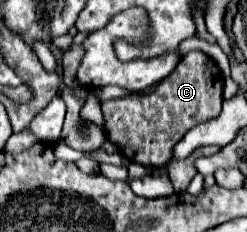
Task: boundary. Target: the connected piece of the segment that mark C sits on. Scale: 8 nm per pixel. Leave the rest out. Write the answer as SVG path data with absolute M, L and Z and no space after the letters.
M189 52L179 66L147 96L127 96L103 102L105 134L121 154L145 168L161 168L173 158L173 146L199 122L219 116L223 102L223 74L203 52Z

